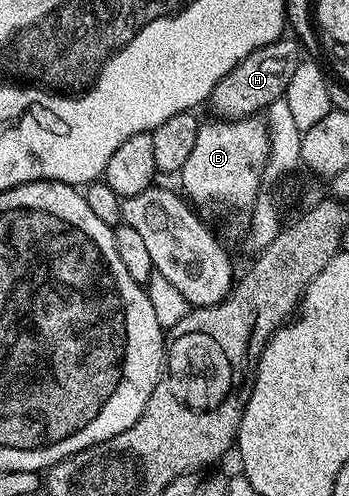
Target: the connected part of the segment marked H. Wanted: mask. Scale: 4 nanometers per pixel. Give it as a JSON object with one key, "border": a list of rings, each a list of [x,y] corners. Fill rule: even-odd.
{"border":[[[282,37],[255,49],[255,53],[243,57],[243,61],[239,61],[239,65],[235,65],[227,77],[213,86],[212,114],[222,119],[252,119],[260,116],[276,99],[284,96],[287,84],[291,82],[302,58],[302,46],[293,37]]]}

